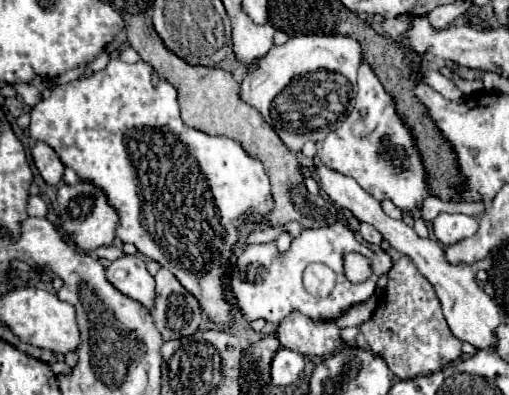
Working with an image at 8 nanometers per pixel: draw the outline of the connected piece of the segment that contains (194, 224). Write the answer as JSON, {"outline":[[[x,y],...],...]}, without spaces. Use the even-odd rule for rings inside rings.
{"outline":[[[112,57],[110,63],[108,63],[108,67],[104,71],[94,73],[94,75],[86,77],[86,79],[70,81],[66,85],[60,85],[56,89],[52,89],[52,93],[50,93],[48,99],[44,99],[36,107],[32,107],[32,121],[30,121],[28,131],[30,131],[30,135],[36,141],[48,143],[58,153],[58,157],[62,159],[62,163],[68,165],[68,167],[72,167],[78,173],[80,179],[92,181],[94,185],[98,185],[98,187],[102,187],[106,191],[108,201],[112,203],[112,207],[120,215],[120,221],[118,221],[118,227],[116,227],[116,235],[122,239],[122,243],[132,243],[140,251],[140,255],[144,255],[148,259],[154,259],[162,267],[166,267],[168,271],[172,271],[174,277],[182,283],[182,287],[186,291],[190,291],[198,299],[200,309],[204,311],[204,315],[212,323],[232,325],[232,307],[230,307],[230,303],[226,301],[226,295],[224,295],[224,287],[226,287],[224,285],[224,277],[232,269],[234,245],[242,237],[242,225],[252,223],[254,219],[262,221],[266,217],[266,213],[270,213],[270,209],[274,207],[274,201],[270,199],[268,175],[266,175],[262,163],[256,157],[252,157],[250,153],[246,153],[246,149],[238,141],[222,137],[222,135],[208,135],[204,131],[188,127],[182,121],[182,117],[180,117],[180,109],[178,109],[178,101],[176,101],[176,89],[166,79],[162,79],[158,83],[158,87],[154,87],[152,85],[152,75],[154,75],[154,67],[148,65],[148,63],[144,63],[144,61],[138,61],[138,63],[132,65],[132,63],[124,63],[118,57]]]}

